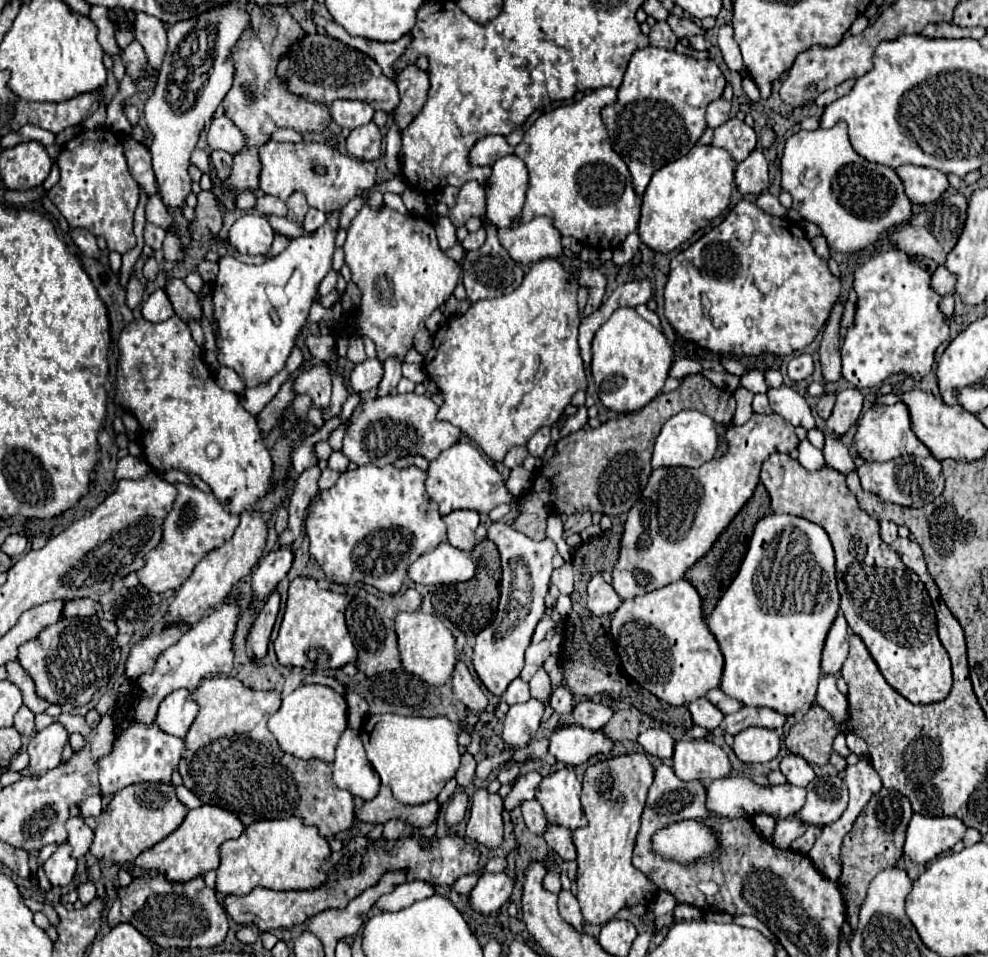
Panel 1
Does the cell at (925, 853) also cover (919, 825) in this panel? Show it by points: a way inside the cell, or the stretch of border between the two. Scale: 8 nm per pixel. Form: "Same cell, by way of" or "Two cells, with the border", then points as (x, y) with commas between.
Same cell, by way of (924, 839)

